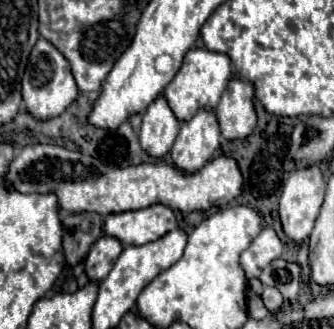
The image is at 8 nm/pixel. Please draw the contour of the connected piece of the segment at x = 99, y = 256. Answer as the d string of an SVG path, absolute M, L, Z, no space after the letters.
M101 236L85 258L85 272L87 272L89 280L101 282L107 276L107 272L113 268L113 260L119 258L121 250L123 250L123 246L117 238Z

